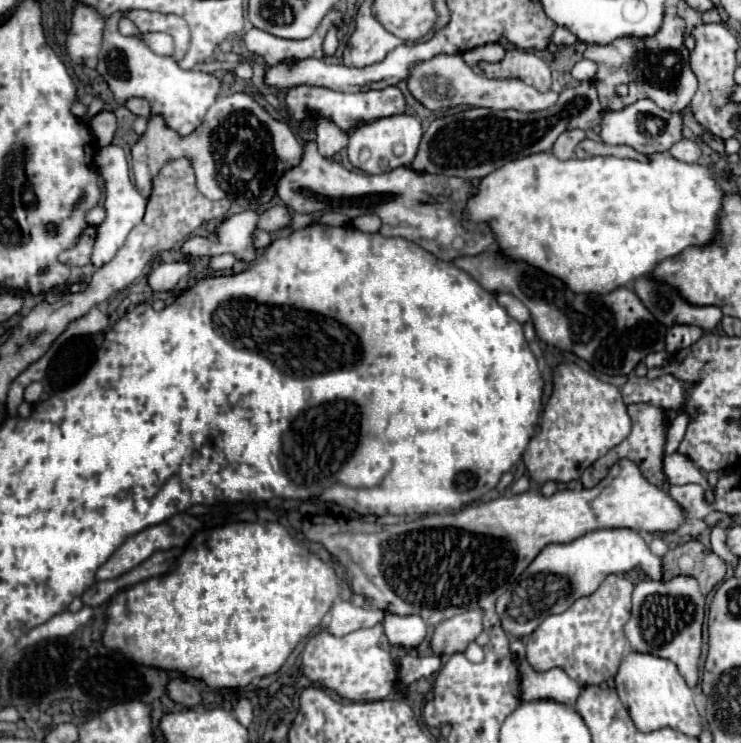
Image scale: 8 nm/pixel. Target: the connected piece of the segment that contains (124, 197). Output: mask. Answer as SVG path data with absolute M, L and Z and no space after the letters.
M108 145L102 147L98 157L96 157L100 175L106 181L106 219L96 227L96 239L94 239L94 253L92 253L92 263L96 267L108 263L118 249L124 245L128 233L132 231L134 225L138 225L144 217L146 209L146 199L136 191L136 187L130 181L130 171L128 171L128 161L124 151L118 145Z

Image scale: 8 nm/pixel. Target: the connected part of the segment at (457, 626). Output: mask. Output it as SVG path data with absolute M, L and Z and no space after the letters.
M466 611L442 621L430 641L436 655L464 653L466 647L482 633L482 611Z

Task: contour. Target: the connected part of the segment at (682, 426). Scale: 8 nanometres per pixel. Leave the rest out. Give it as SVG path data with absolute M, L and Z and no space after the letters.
M678 411L676 419L670 423L668 431L666 431L666 445L664 445L664 453L670 455L678 449L682 437L684 437L684 431L686 431L686 425L688 425L688 415L684 415L682 411Z

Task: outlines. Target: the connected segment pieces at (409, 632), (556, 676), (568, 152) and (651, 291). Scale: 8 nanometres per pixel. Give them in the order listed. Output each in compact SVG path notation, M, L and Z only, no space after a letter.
M386 613L384 617L384 633L388 640L391 639L414 639L414 641L424 641L426 637L426 625L418 615L392 615Z
M526 659L520 661L520 679L522 679L522 701L556 699L560 703L574 705L582 689L572 677L568 677L564 669L552 667L540 673L534 671Z
M576 129L576 131L566 131L564 135L560 135L554 143L554 149L552 153L558 157L558 159L572 159L574 157L574 149L580 141L586 139L586 133Z
M652 275L640 277L634 283L634 291L644 303L644 307L648 307L648 311L652 311L652 315L656 315L656 319L666 327L686 323L686 325L696 325L704 331L712 331L720 325L722 311L718 307L692 305L680 295L676 287L662 283Z

